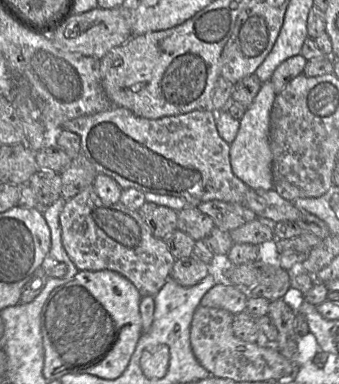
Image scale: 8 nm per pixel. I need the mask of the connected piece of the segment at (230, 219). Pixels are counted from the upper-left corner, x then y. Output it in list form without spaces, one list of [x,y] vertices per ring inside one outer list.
[[[211,200],[196,205],[202,213],[208,215],[219,229],[230,232],[258,216],[246,206],[220,200]]]

